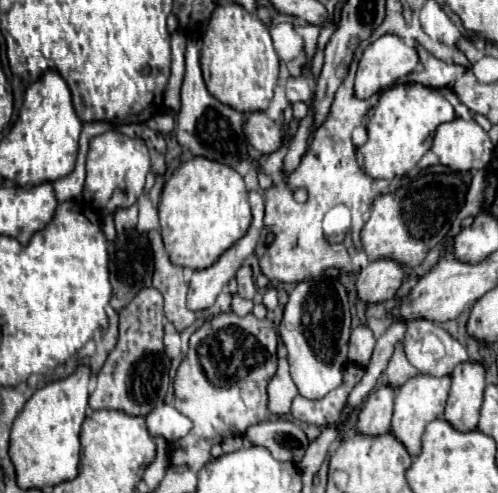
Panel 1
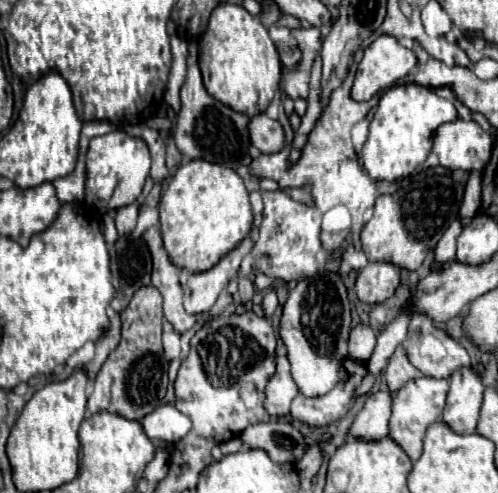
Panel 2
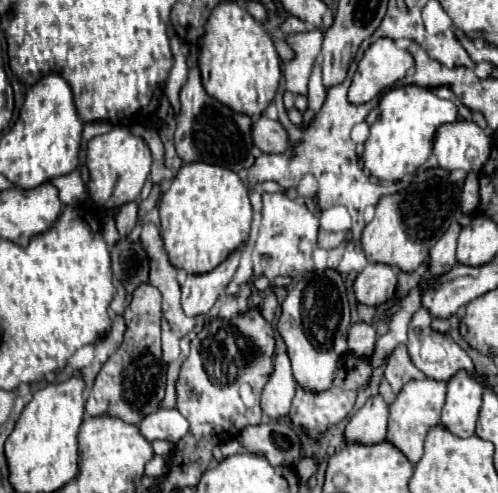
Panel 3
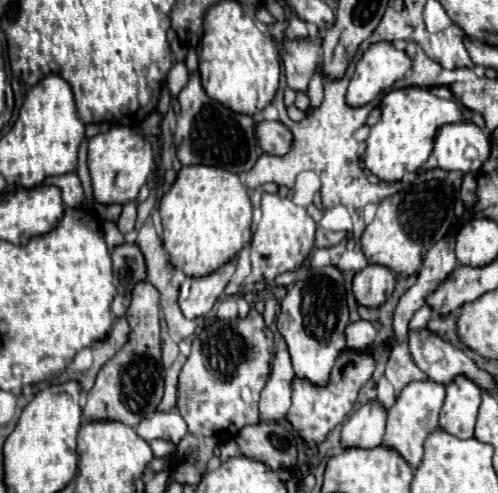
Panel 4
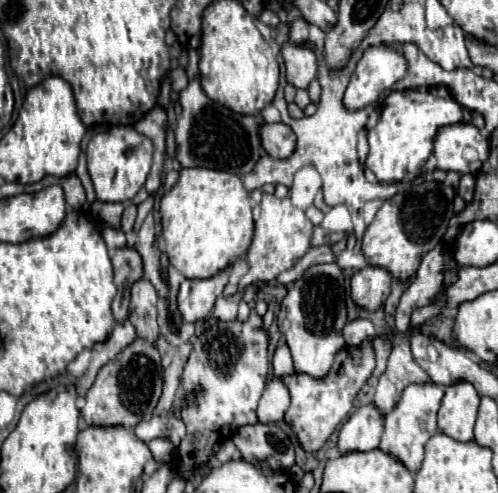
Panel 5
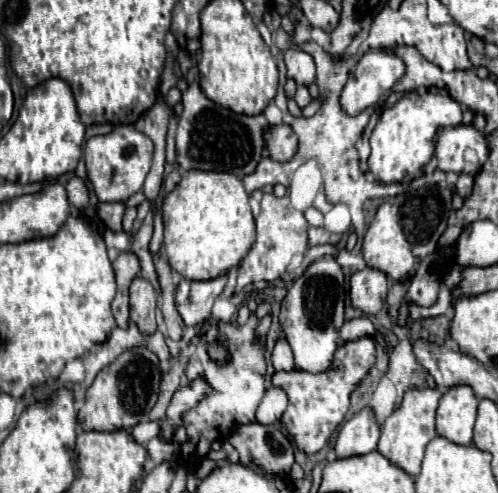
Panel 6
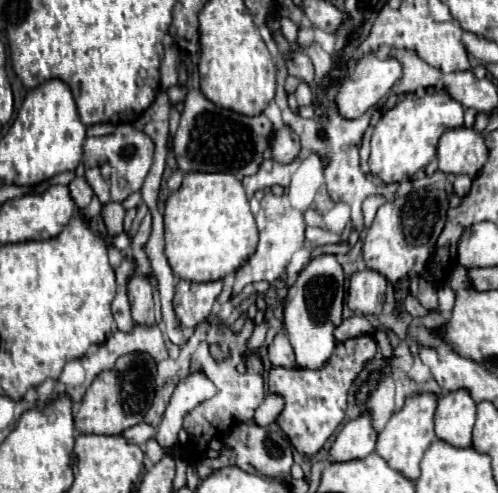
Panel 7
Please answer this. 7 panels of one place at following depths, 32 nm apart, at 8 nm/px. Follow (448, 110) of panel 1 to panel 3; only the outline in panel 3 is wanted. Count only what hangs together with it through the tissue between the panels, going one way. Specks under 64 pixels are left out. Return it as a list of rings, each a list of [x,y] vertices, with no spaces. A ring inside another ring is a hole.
[[[398,86],[388,90],[378,104],[380,116],[370,126],[370,136],[364,144],[362,162],[370,176],[378,180],[400,180],[402,176],[414,172],[432,154],[432,140],[438,126],[458,120],[458,110],[454,102],[438,98],[432,90],[422,86]]]

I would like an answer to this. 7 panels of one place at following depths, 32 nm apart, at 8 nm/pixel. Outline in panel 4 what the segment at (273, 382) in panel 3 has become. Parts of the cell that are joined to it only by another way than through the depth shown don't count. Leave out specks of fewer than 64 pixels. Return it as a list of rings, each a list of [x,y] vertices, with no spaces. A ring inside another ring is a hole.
[[[280,350],[272,362],[272,374],[262,390],[260,416],[262,420],[282,420],[290,408],[292,400],[292,364],[288,350]]]

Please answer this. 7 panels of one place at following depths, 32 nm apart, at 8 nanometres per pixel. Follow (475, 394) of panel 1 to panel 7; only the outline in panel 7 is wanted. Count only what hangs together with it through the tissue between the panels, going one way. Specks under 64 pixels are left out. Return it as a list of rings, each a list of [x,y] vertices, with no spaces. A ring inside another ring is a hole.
[[[460,388],[456,392],[446,392],[438,400],[434,428],[440,440],[466,448],[472,444],[472,428],[476,420],[476,402],[470,390]]]

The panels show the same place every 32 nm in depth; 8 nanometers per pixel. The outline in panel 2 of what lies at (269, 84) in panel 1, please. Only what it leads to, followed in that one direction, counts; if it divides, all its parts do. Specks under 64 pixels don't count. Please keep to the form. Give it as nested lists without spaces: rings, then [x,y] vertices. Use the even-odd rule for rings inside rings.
[[[222,2],[212,10],[206,34],[200,40],[200,70],[204,78],[204,86],[210,96],[220,100],[222,104],[230,106],[236,112],[242,112],[246,116],[256,116],[264,112],[274,96],[274,90],[280,84],[280,56],[276,52],[274,42],[268,36],[268,30],[262,26],[262,22],[246,12],[240,4],[234,2]]]

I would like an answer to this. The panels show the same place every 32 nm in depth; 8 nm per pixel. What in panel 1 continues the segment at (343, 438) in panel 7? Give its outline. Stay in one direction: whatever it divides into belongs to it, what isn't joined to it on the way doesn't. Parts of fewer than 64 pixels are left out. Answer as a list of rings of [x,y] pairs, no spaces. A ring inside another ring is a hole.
[[[384,384],[376,392],[370,392],[358,414],[358,432],[370,436],[388,432],[392,422],[394,398],[396,398],[396,390],[390,384]]]

